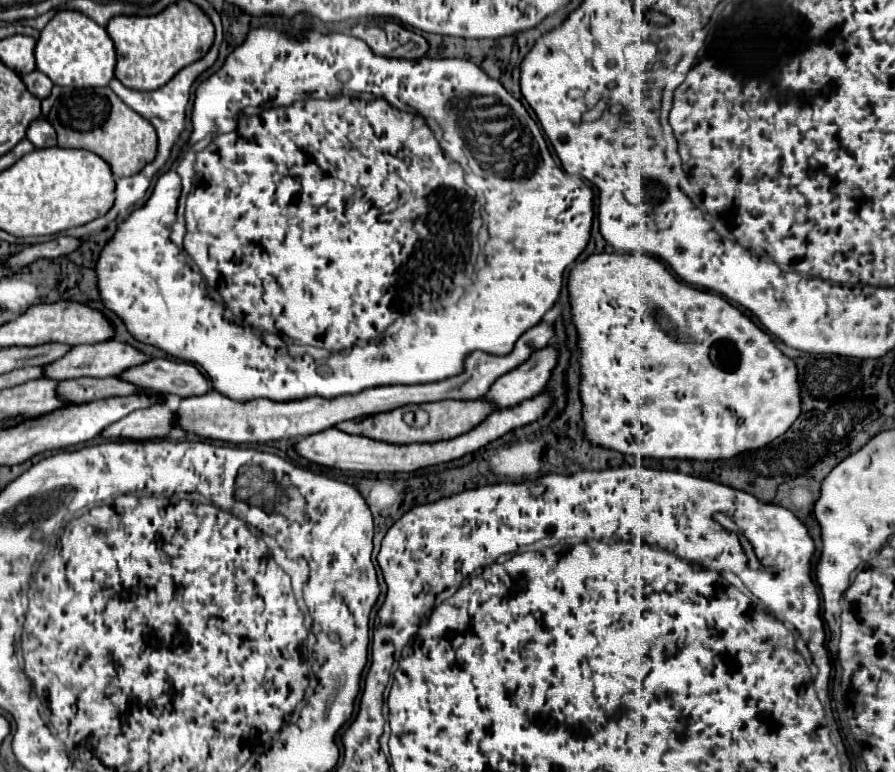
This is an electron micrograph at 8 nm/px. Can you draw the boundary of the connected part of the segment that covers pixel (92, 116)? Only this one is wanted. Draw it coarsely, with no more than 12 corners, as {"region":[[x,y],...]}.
{"region":[[62,88],[48,122],[116,178],[156,156],[154,126],[106,88]]}

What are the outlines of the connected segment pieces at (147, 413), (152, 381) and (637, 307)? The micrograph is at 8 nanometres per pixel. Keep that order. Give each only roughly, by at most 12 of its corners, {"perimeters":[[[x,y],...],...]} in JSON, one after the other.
{"perimeters":[[[168,406],[136,410],[100,436],[108,440],[154,440],[176,428]],[[152,358],[118,376],[140,390],[200,396],[210,390],[188,362]],[[648,254],[568,274],[588,442],[728,460],[798,368]]]}

